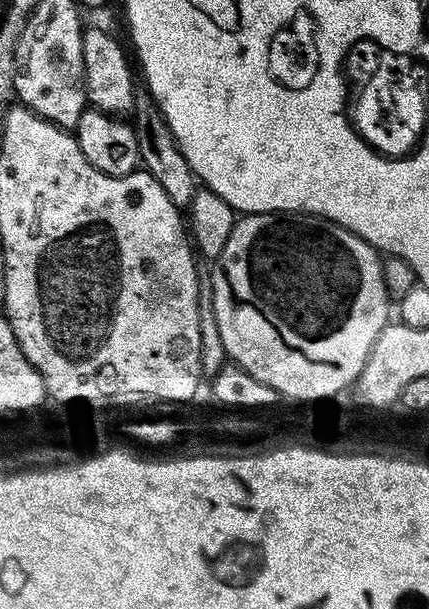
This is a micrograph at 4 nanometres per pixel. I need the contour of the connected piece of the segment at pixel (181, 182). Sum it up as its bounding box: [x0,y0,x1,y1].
[133,86,199,209]

